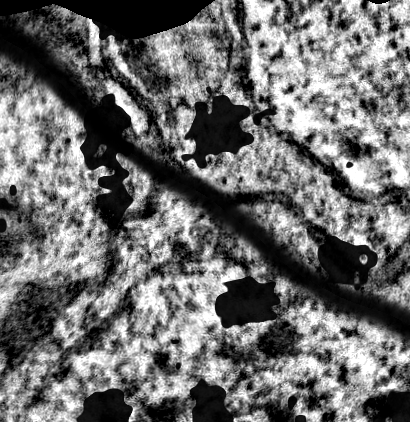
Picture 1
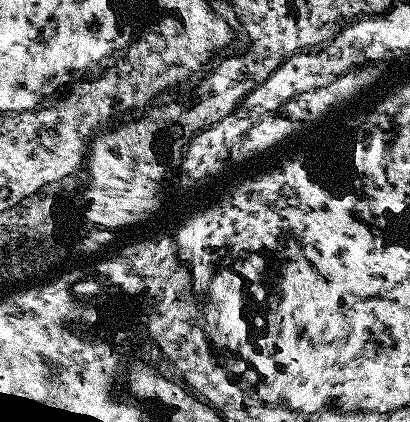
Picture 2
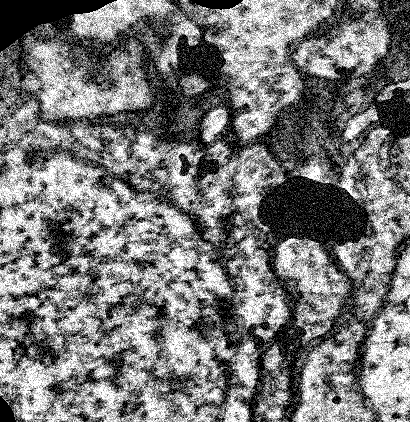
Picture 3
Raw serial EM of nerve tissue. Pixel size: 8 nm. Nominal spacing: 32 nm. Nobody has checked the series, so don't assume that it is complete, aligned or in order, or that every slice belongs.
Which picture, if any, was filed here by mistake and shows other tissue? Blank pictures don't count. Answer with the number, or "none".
none

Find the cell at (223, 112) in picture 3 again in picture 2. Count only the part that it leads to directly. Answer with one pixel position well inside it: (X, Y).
(87, 289)

